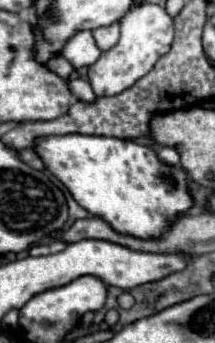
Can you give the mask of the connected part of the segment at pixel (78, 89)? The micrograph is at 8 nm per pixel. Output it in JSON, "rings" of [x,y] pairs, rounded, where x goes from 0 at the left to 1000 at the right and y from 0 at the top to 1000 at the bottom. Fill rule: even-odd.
{"rings":[[[349,227],[349,233],[321,239],[321,257],[330,257],[330,268],[349,274],[349,286],[395,292],[395,297],[433,297],[433,286],[405,286],[405,274],[433,280],[433,268],[423,268],[423,245],[414,245],[405,233],[386,233],[386,227]]]}

